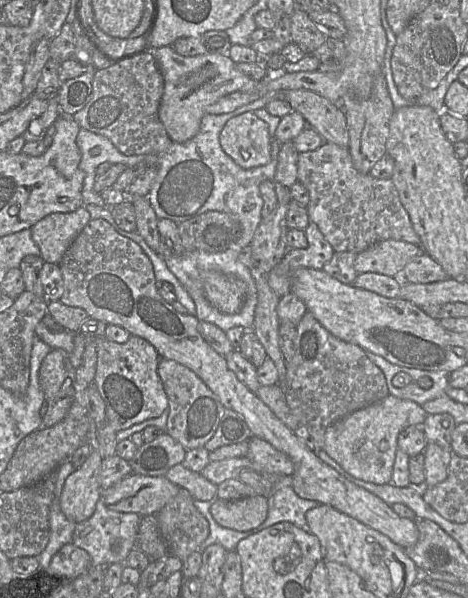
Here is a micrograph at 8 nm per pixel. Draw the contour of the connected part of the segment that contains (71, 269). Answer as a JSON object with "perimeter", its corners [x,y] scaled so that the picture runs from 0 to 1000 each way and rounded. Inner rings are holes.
{"perimeter":[[[218,365],[194,366],[156,401],[126,438],[126,445],[135,462],[135,490],[126,502],[130,507],[177,515],[194,532],[220,537],[226,542],[252,543],[280,560],[308,565],[331,580],[344,599],[372,602],[410,619],[468,666],[483,684],[494,684],[521,699],[538,729],[575,739],[588,751],[605,756],[622,768],[628,778],[622,813],[639,831],[705,844],[814,890],[859,916],[874,916],[891,906],[895,888],[887,868],[853,863],[840,855],[835,844],[748,806],[716,784],[692,774],[679,764],[675,754],[660,751],[628,726],[628,721],[596,702],[575,681],[487,615],[483,599],[457,587],[425,557],[421,530],[382,523],[342,495],[333,482],[325,438],[291,405],[256,393],[226,368]]]}

